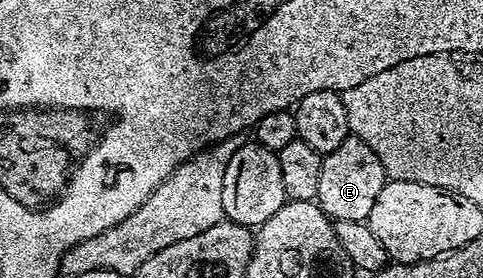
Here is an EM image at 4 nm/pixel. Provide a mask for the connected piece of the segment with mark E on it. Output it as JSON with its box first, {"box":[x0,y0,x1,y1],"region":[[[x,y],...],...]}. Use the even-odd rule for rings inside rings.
{"box":[317,135,387,222],"region":[[[348,135],[336,151],[325,154],[320,167],[320,187],[317,204],[321,205],[326,216],[338,220],[356,220],[365,222],[372,211],[376,195],[387,183],[387,175],[376,151],[359,137]]]}

